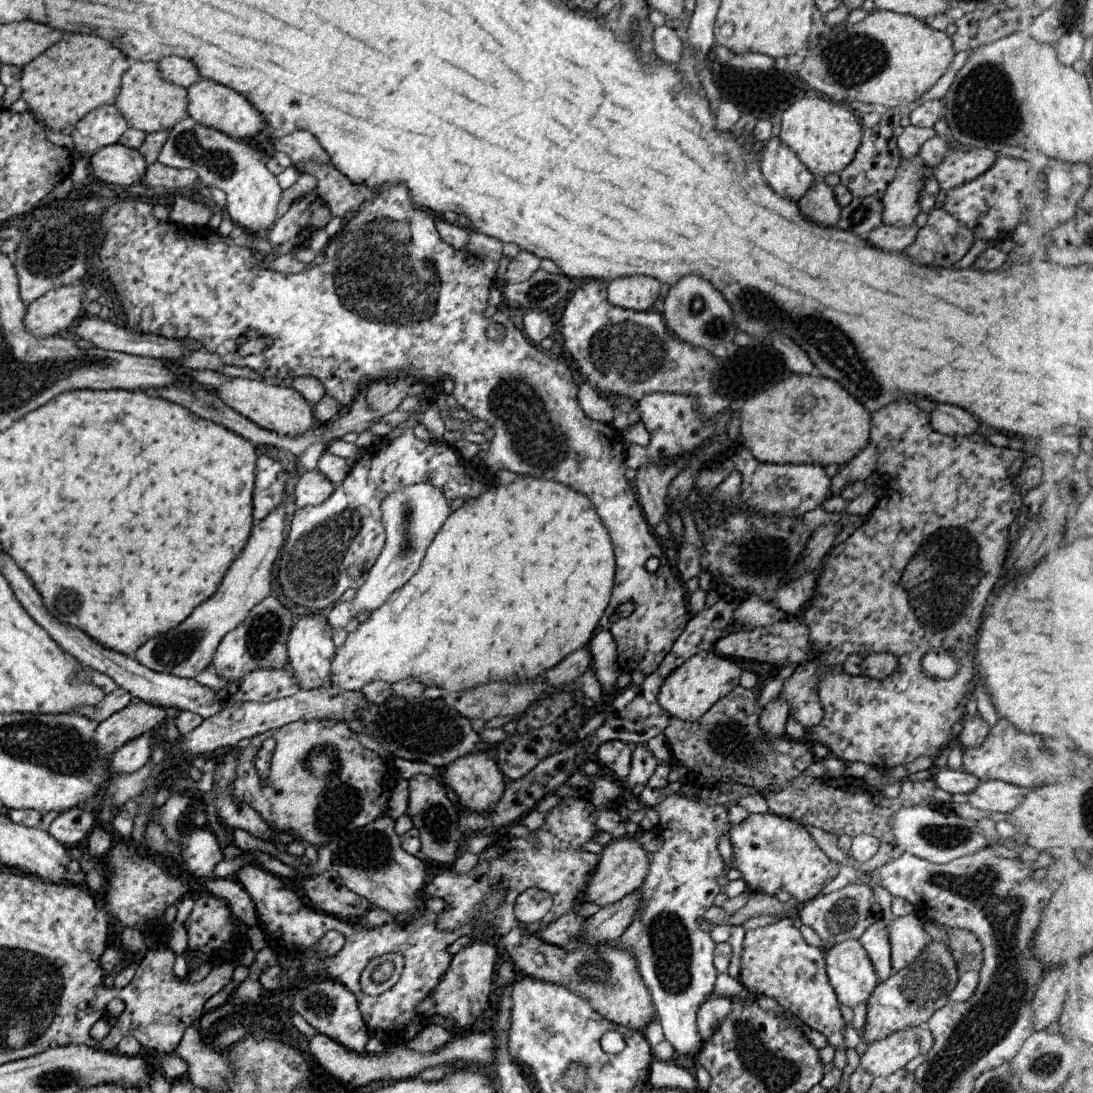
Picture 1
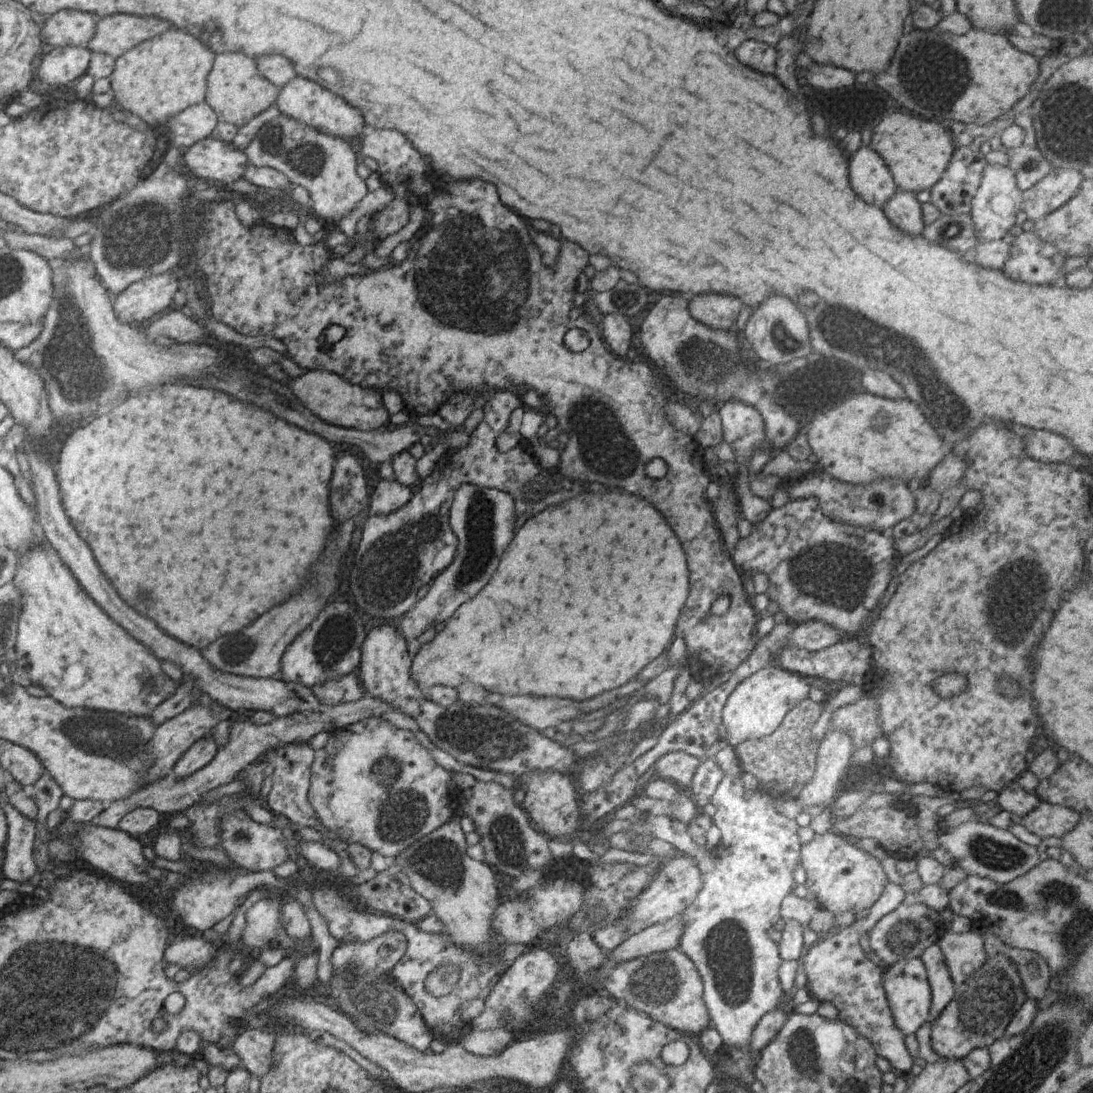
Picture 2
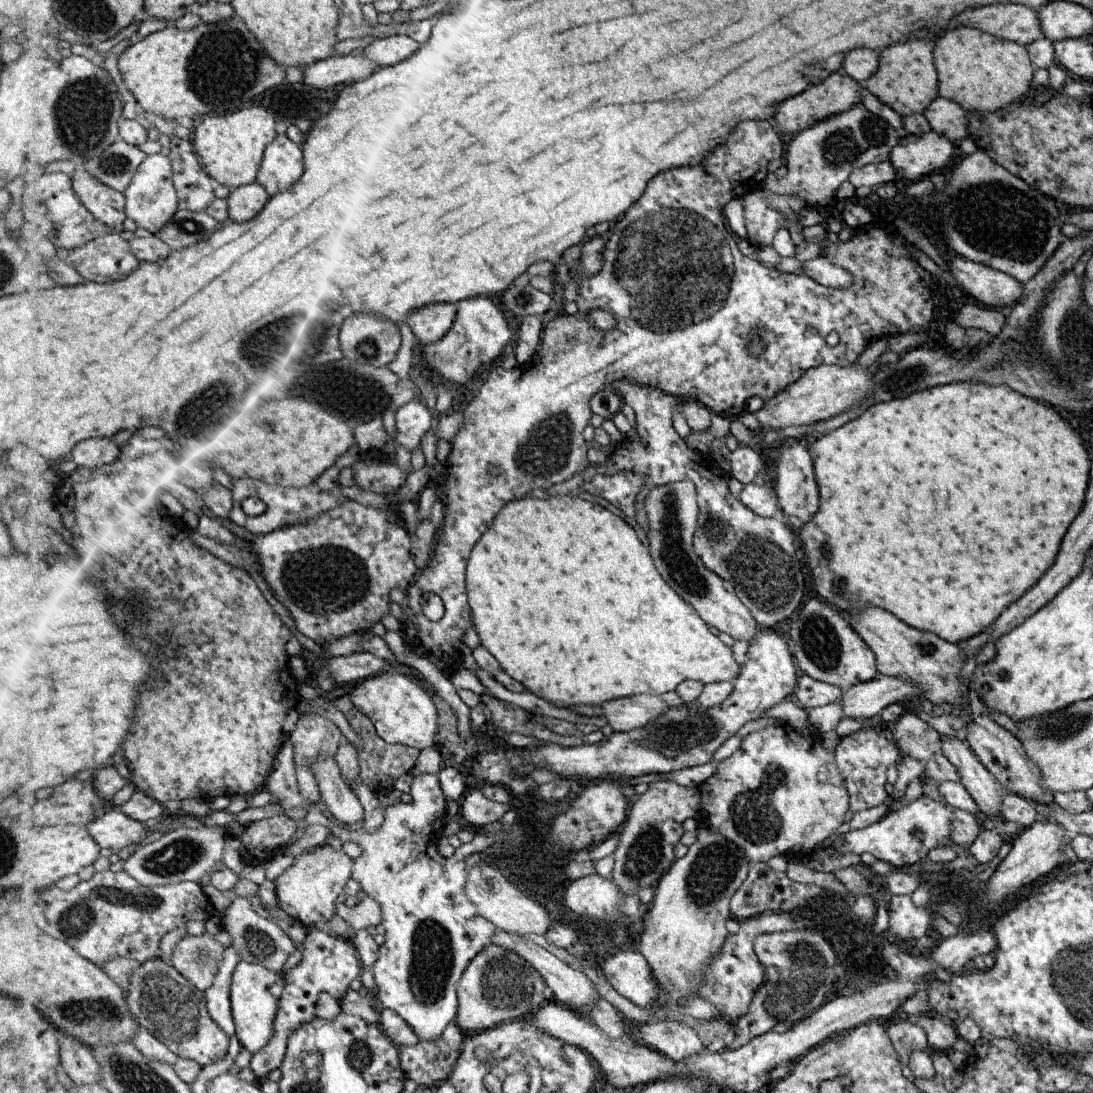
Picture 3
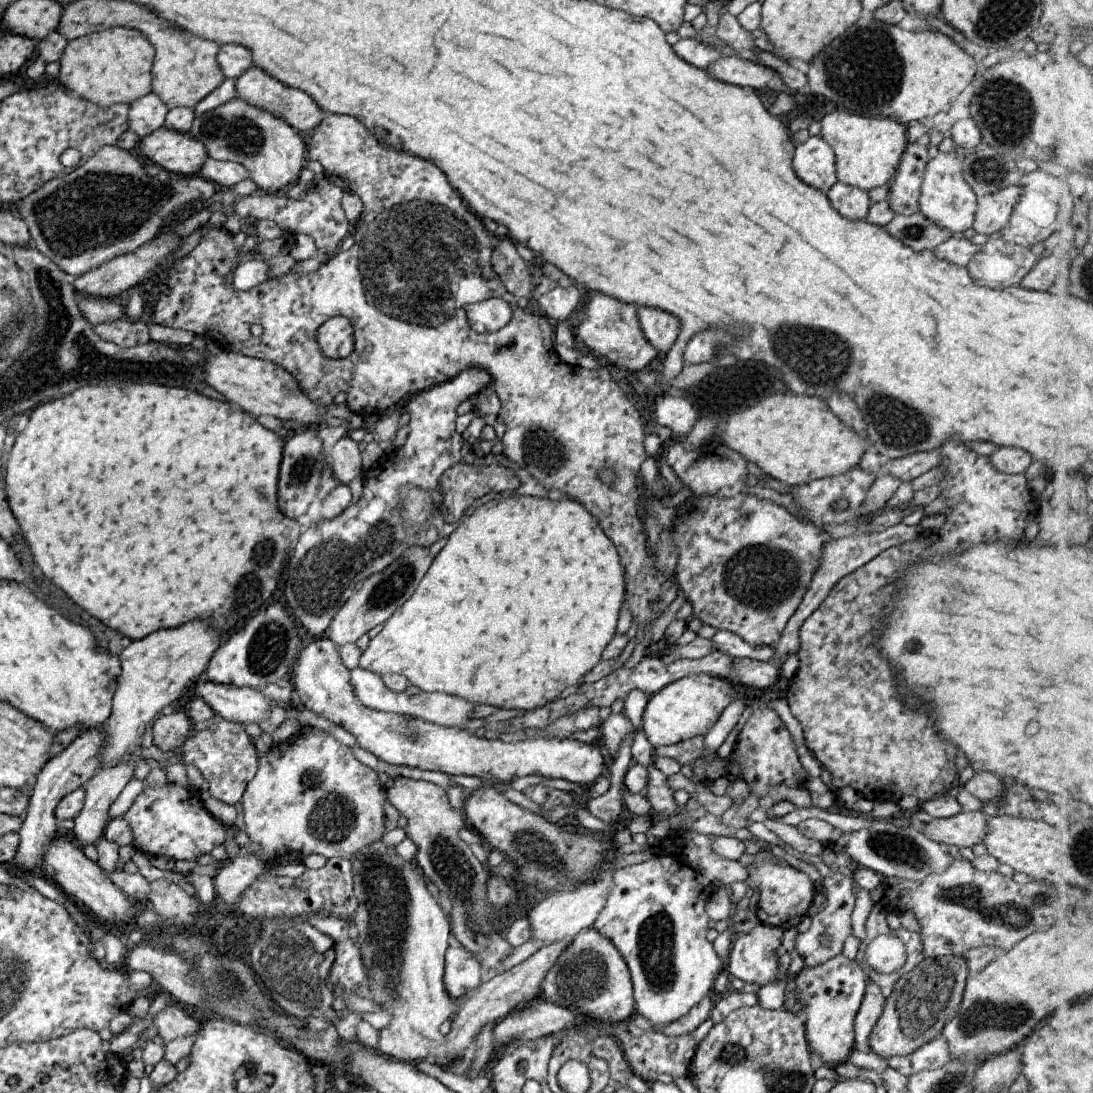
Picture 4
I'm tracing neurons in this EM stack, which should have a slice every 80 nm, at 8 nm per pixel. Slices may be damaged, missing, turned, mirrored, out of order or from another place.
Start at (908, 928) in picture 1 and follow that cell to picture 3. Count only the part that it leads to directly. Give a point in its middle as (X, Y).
(186, 959)

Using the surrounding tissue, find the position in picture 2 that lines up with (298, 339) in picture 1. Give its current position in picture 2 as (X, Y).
(379, 340)

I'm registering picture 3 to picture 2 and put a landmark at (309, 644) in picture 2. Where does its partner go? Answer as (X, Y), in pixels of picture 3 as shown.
(844, 638)

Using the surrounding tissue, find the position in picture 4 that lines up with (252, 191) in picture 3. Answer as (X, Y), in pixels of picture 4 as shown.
(843, 195)

